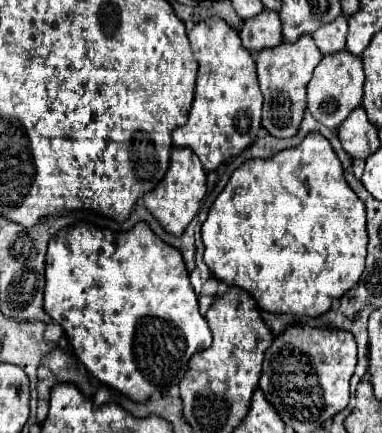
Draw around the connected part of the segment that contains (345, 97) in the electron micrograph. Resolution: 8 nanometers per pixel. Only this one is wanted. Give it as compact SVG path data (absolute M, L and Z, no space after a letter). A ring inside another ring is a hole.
M347 50L325 54L317 64L311 82L307 84L307 110L315 116L315 120L319 120L331 130L337 130L339 124L349 116L349 112L361 106L363 80L363 60L359 56L353 56Z

